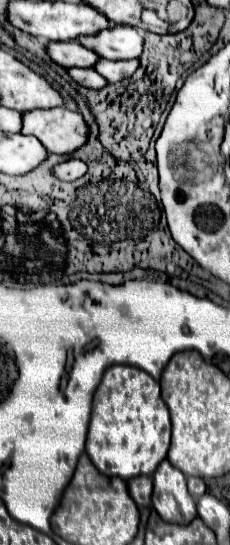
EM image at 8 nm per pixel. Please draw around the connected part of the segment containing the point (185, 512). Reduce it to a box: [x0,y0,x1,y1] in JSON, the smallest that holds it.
[152,460,196,524]

